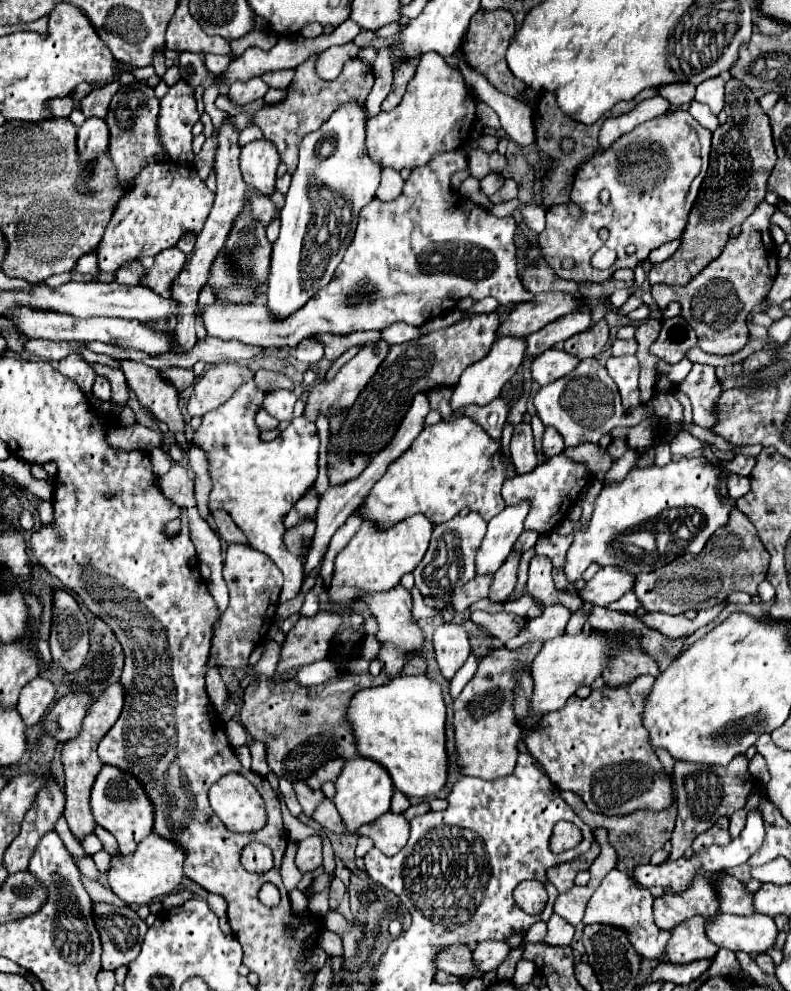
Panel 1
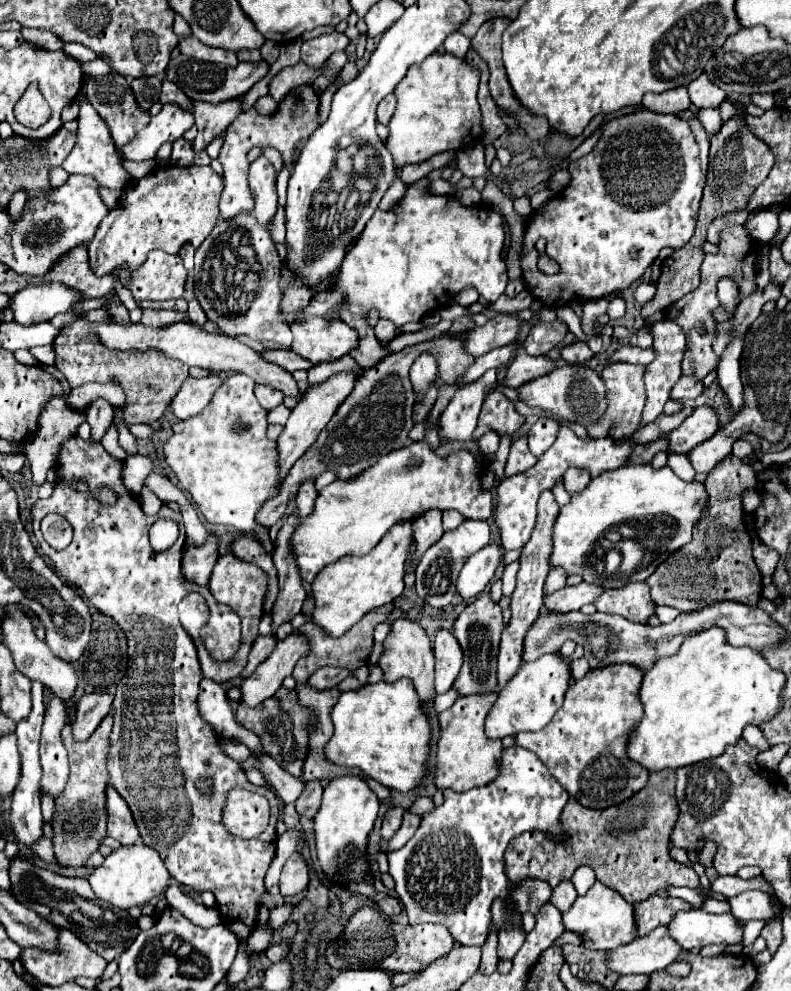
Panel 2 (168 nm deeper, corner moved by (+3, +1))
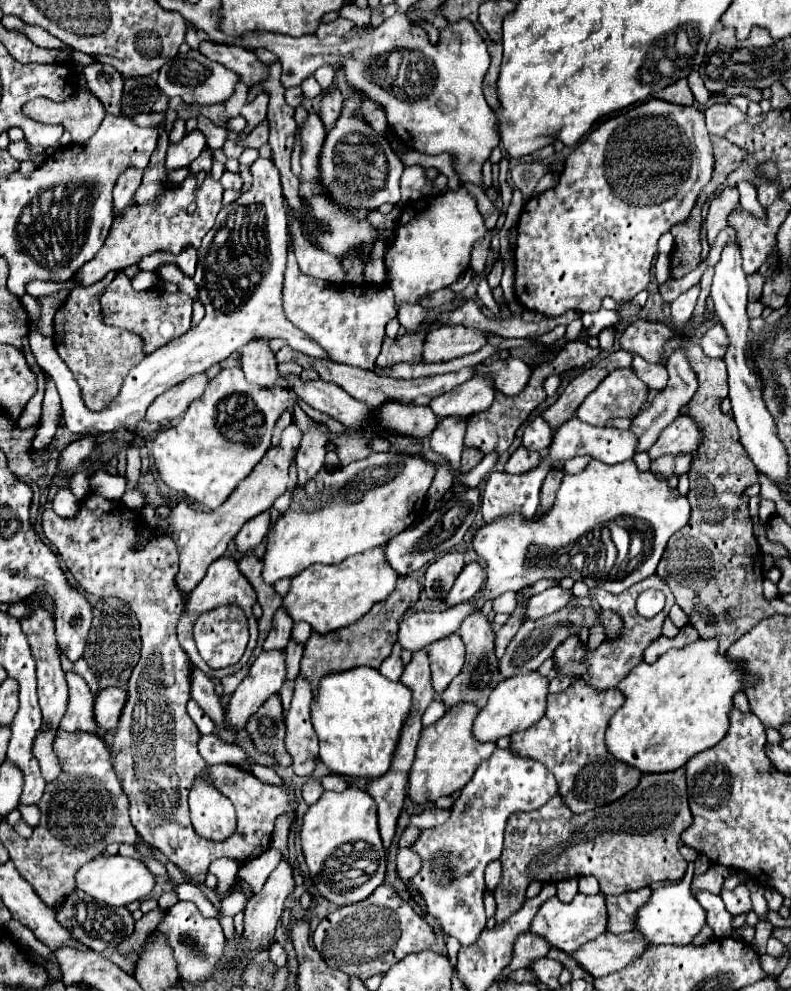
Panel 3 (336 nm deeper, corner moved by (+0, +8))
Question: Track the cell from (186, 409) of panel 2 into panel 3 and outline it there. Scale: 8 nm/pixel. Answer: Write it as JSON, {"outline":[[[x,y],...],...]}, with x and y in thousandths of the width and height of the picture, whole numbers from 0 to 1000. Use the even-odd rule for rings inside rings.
{"outline":[[[259,376],[244,378],[226,388],[211,393],[211,397],[204,397],[186,413],[183,423],[188,427],[206,427],[226,423],[244,405],[249,405],[257,399],[257,393],[262,393],[264,380]]]}

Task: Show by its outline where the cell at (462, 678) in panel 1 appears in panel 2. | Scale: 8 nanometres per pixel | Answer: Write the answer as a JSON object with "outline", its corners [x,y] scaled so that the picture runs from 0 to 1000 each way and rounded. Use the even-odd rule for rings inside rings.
{"outline":[[[574,694],[566,696],[566,698],[559,700],[559,702],[551,702],[551,704],[549,704],[549,716],[551,716],[551,718],[561,718],[576,704],[579,704],[579,698],[576,698]]]}

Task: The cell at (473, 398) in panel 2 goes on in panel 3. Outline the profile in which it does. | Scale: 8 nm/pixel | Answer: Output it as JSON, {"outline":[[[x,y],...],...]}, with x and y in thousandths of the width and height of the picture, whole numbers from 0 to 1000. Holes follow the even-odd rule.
{"outline":[[[560,421],[545,437],[545,451],[560,459],[573,473],[583,473],[583,455],[590,435],[590,423]]]}

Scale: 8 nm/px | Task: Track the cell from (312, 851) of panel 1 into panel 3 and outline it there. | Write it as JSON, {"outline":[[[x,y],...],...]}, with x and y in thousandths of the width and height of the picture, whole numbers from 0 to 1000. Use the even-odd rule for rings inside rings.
{"outline":[[[358,867],[338,887],[332,899],[312,911],[310,941],[305,943],[302,958],[315,960],[335,956],[345,948],[353,925],[360,917],[360,907],[368,905],[370,899],[373,899],[370,875],[363,867]]]}

